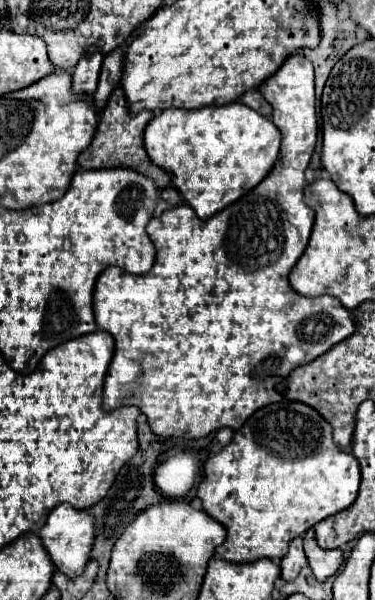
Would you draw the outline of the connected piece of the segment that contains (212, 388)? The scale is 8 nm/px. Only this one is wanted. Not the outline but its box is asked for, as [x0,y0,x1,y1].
[94,54,356,438]

